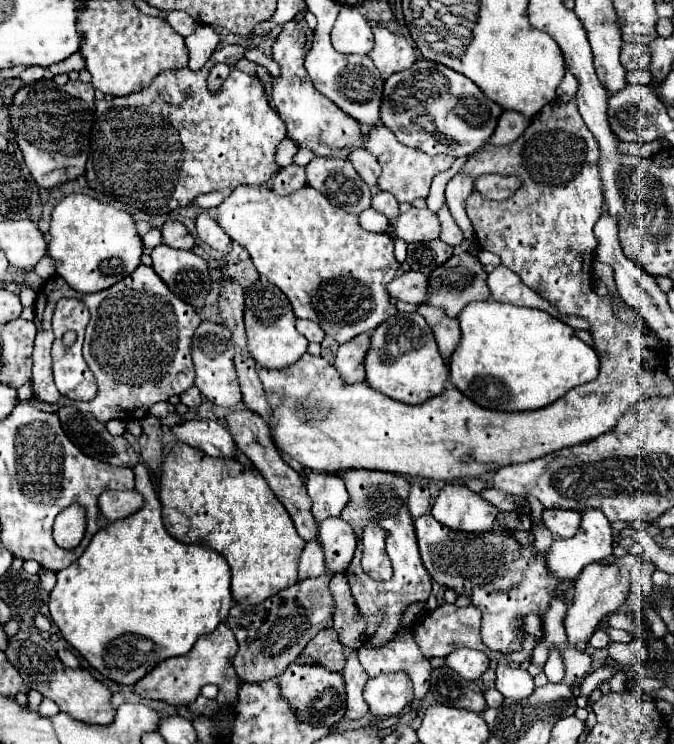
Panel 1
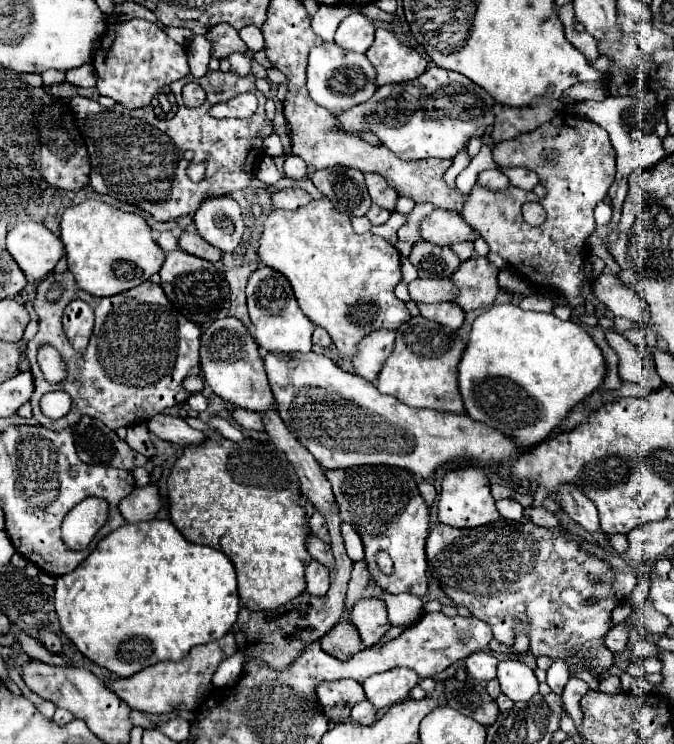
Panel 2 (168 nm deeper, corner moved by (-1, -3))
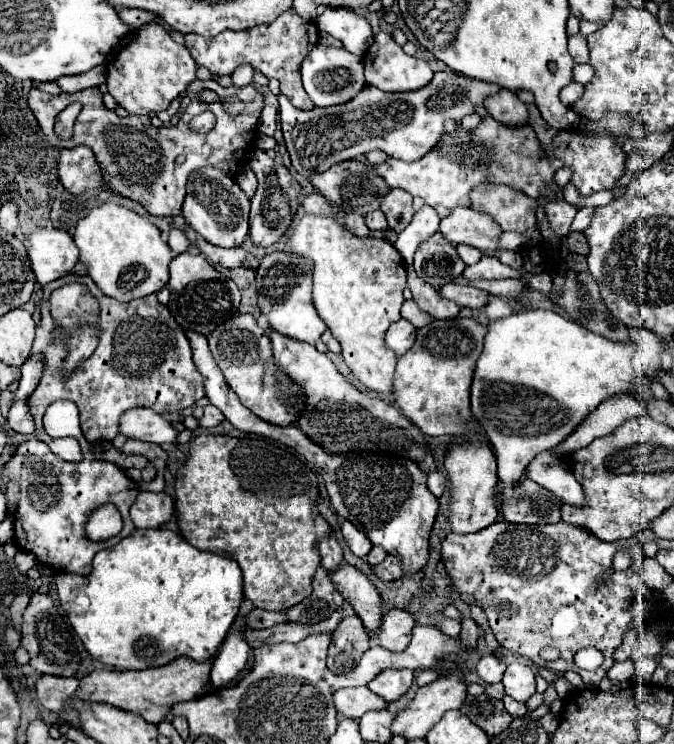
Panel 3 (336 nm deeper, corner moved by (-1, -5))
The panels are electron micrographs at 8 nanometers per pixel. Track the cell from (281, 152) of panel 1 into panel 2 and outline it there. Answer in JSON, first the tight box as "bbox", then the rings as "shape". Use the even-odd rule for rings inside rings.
{"bbox":[264,133,284,157],"shape":[[[272,133],[266,141],[264,141],[264,151],[270,155],[270,157],[280,157],[284,155],[284,147],[282,147],[282,141],[276,133]]]}

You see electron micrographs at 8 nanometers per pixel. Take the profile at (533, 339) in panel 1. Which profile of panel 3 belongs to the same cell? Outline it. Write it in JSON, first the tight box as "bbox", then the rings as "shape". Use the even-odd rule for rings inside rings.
{"bbox":[472,311,636,499],"shape":[[[520,311],[490,323],[484,351],[476,363],[472,381],[472,415],[484,427],[498,459],[498,477],[506,485],[502,499],[512,497],[512,483],[522,477],[534,455],[554,449],[606,399],[636,393],[636,373],[632,359],[636,343],[614,343],[582,325],[558,315],[556,311]]]}

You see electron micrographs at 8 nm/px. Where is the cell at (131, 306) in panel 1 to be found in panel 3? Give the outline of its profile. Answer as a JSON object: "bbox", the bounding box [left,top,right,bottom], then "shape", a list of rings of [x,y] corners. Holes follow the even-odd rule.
{"bbox":[28,275,206,455],"shape":[[[66,275],[58,281],[52,281],[44,285],[42,289],[44,299],[40,303],[40,325],[36,327],[36,339],[32,353],[46,353],[46,371],[36,387],[36,391],[28,399],[30,413],[36,421],[36,437],[46,441],[48,447],[60,455],[60,441],[52,439],[42,425],[42,417],[46,413],[46,407],[54,401],[68,399],[72,403],[94,403],[80,405],[80,425],[82,433],[88,441],[112,441],[118,435],[118,417],[126,409],[134,407],[150,407],[156,413],[174,413],[182,411],[186,407],[192,407],[198,399],[206,395],[204,385],[202,385],[202,375],[198,373],[192,353],[190,353],[190,343],[184,335],[184,331],[178,327],[170,311],[158,303],[156,295],[148,295],[144,299],[134,299],[128,303],[114,301],[110,297],[104,297],[102,291],[94,285],[94,281],[88,275]],[[68,283],[84,283],[88,285],[90,293],[100,303],[100,325],[102,325],[102,337],[100,345],[96,347],[94,355],[80,363],[68,377],[60,377],[60,369],[56,367],[56,341],[54,341],[54,331],[56,323],[50,315],[50,293],[62,285]]]}

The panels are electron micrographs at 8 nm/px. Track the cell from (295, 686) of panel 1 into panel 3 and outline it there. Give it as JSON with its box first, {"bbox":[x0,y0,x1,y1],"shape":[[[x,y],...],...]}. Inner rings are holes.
{"bbox":[334,687,388,719],"shape":[[[354,687],[354,689],[340,689],[334,693],[334,703],[338,713],[360,719],[366,711],[380,711],[386,709],[388,703],[374,695],[368,687]]]}

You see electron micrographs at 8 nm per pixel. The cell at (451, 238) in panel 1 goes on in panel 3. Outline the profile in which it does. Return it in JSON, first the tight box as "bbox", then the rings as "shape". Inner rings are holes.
{"bbox":[456,245,482,265],"shape":[[[458,245],[456,251],[458,251],[460,259],[462,259],[466,265],[474,265],[474,263],[478,263],[480,257],[482,257],[482,253],[480,253],[476,247],[470,247],[470,245]]]}

